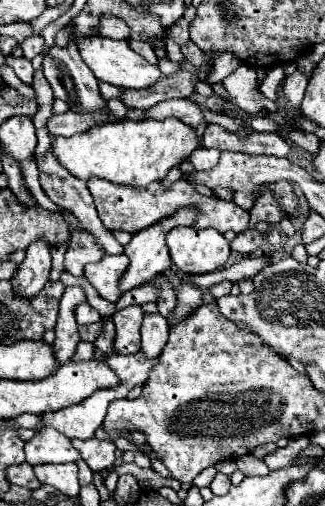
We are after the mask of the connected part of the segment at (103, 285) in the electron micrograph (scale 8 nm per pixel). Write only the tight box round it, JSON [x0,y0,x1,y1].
[85,256,129,302]

